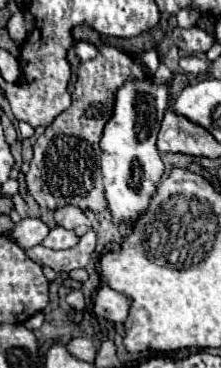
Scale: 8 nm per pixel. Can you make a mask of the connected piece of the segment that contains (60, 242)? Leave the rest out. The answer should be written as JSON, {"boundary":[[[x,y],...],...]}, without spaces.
{"boundary":[[[56,225],[54,229],[50,229],[50,233],[42,241],[42,245],[48,249],[54,249],[54,251],[62,251],[62,249],[70,249],[78,241],[80,241],[80,235],[72,233],[72,229],[64,229],[64,227]]]}

